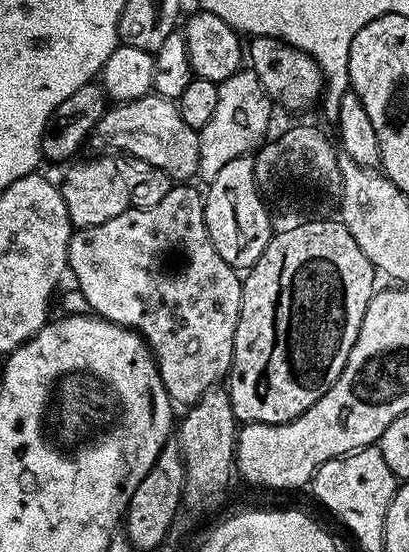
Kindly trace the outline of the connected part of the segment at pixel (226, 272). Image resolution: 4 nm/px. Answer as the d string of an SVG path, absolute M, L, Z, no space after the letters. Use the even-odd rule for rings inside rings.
M175 185L171 189L171 193L167 193L167 197L163 197L163 201L159 201L159 205L155 205L151 209L130 207L129 210L119 213L119 217L111 217L111 221L107 221L103 225L74 230L69 242L68 270L71 275L77 278L77 287L81 290L82 297L89 302L88 310L96 313L100 318L118 323L120 327L127 327L136 331L148 343L150 351L153 352L153 359L157 362L159 377L167 389L169 398L177 405L196 403L205 390L209 387L218 386L226 378L227 371L224 366L217 367L214 371L213 366L216 365L217 359L232 360L233 338L239 321L241 285L243 282L242 276L231 265L227 265L227 261L223 261L223 257L219 257L215 245L211 245L211 237L207 233L207 225L205 224L205 200L200 190L197 192L195 188L189 186L193 185Z

